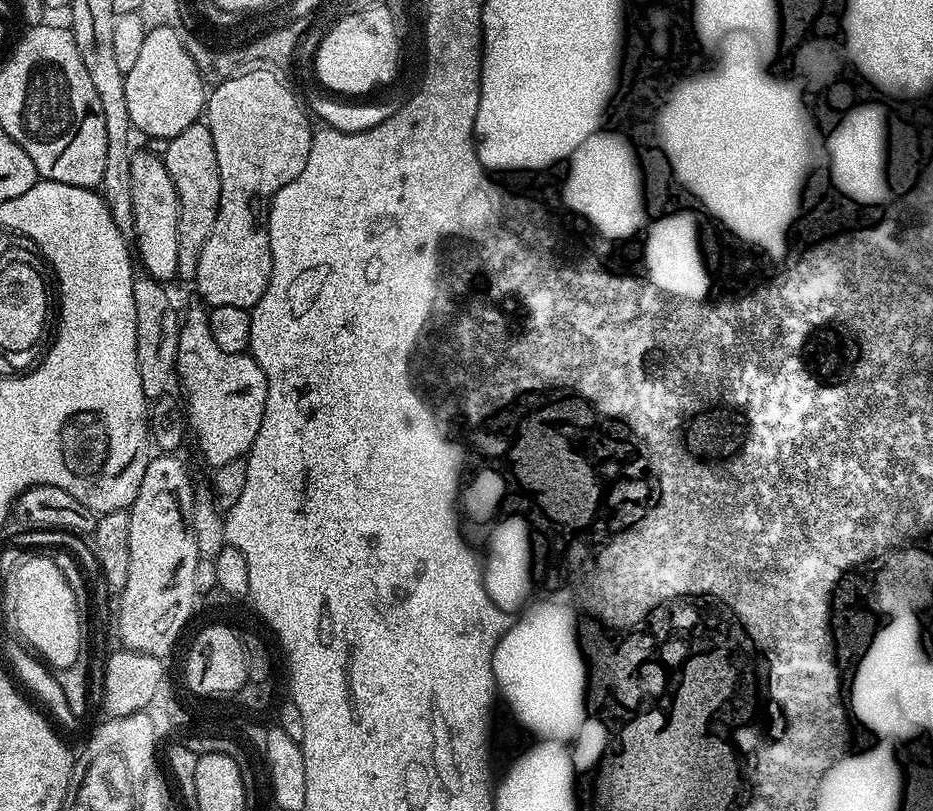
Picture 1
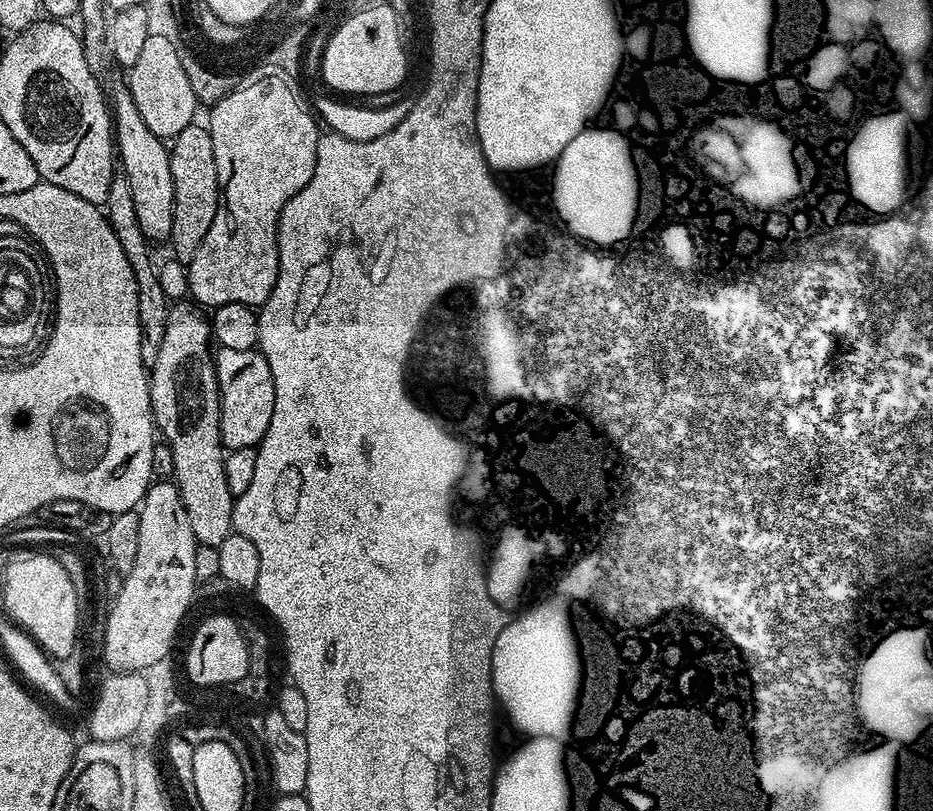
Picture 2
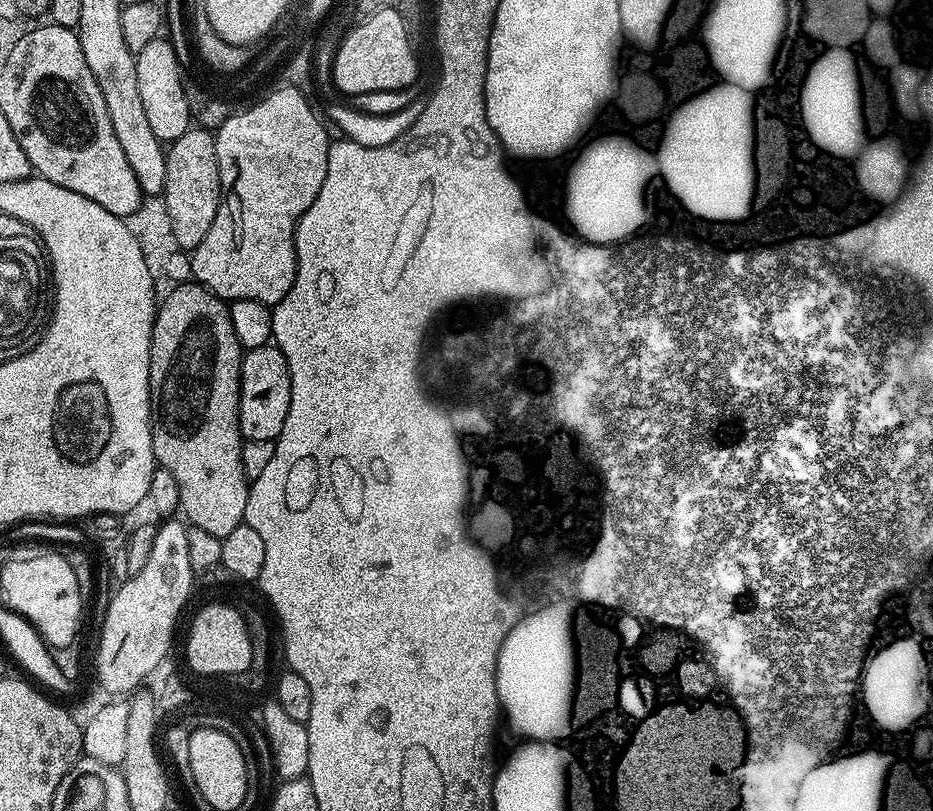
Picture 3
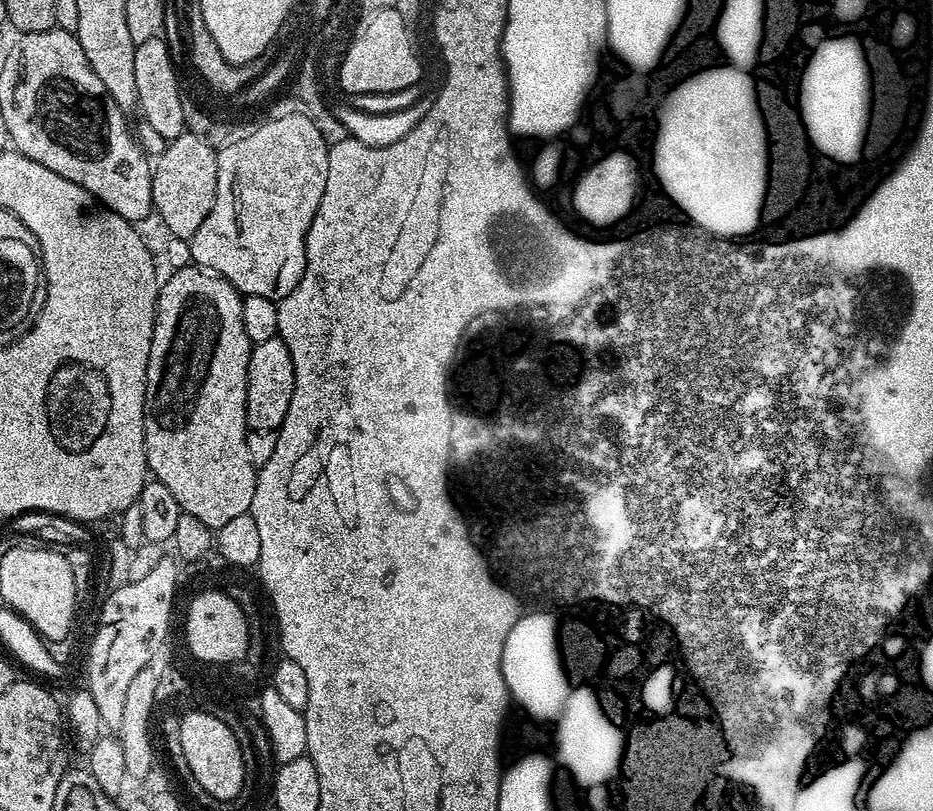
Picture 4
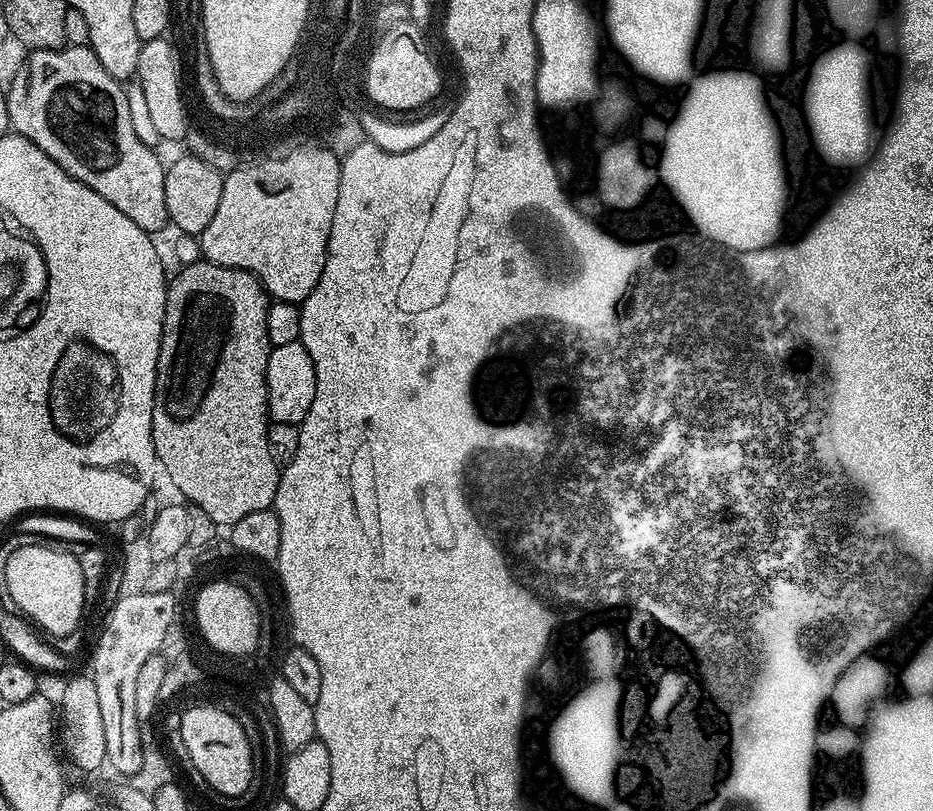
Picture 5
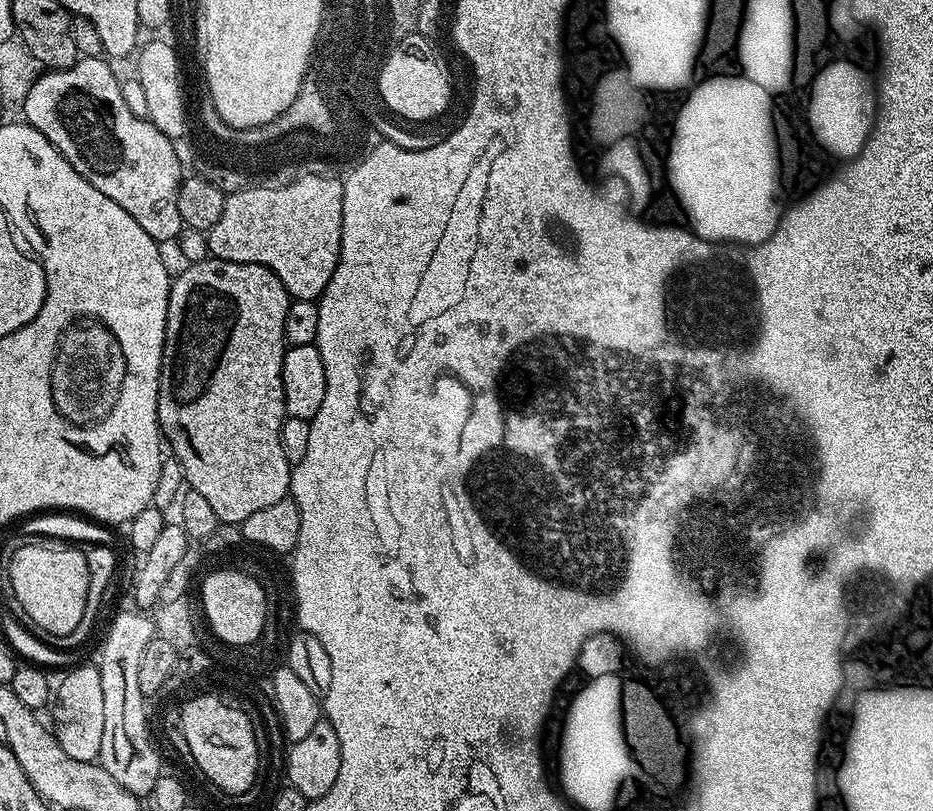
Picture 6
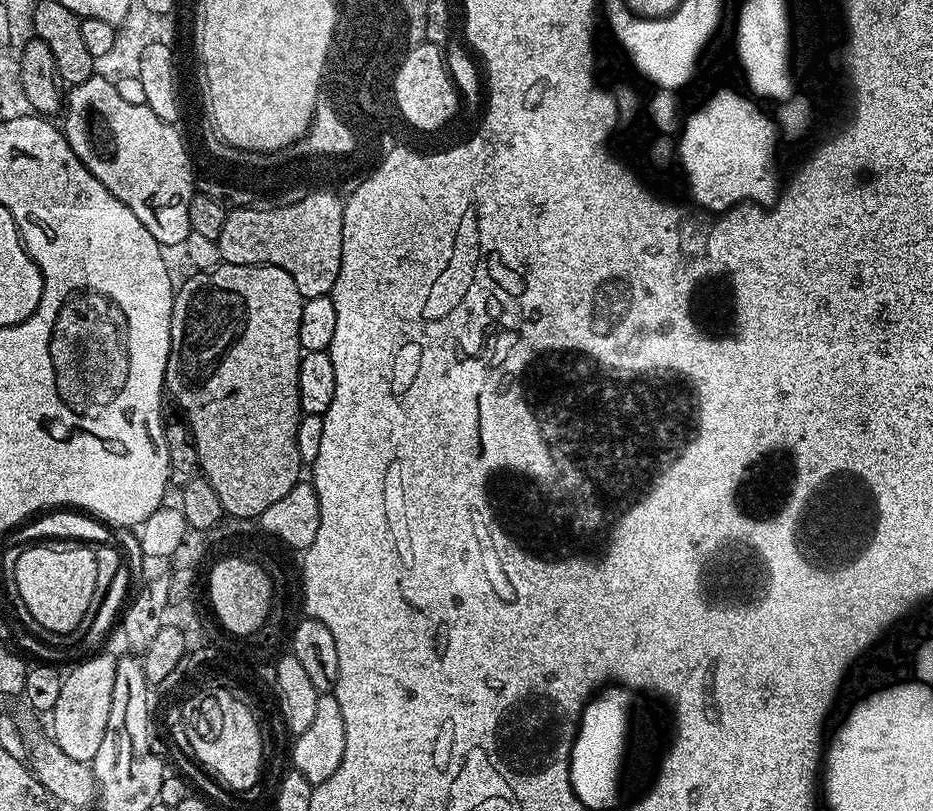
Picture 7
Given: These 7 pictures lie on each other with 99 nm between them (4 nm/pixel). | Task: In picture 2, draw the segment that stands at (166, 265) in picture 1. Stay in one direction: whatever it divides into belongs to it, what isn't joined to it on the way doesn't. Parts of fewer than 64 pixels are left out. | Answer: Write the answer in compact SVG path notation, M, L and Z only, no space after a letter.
M120 86L110 92L110 111L114 127L114 151L119 167L130 182L130 194L134 198L134 210L138 213L138 226L142 226L149 241L167 241L172 234L174 218L174 178L170 174L169 145L159 136L155 136L146 126L134 98L126 86Z

